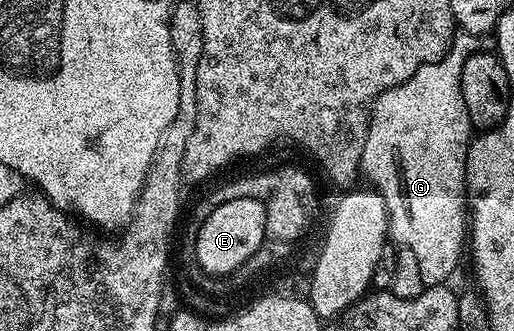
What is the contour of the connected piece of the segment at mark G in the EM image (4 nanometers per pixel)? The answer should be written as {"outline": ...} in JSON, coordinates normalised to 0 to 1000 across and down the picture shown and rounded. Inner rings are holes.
{"outline":[[[889,100],[866,175],[813,205],[798,242],[743,278],[724,320],[724,360],[704,447],[700,511],[751,616],[761,728],[807,764],[827,867],[870,855],[895,792],[895,764],[907,755],[907,483],[922,384],[899,302],[895,233],[899,193],[922,160],[918,127],[920,106]]]}

